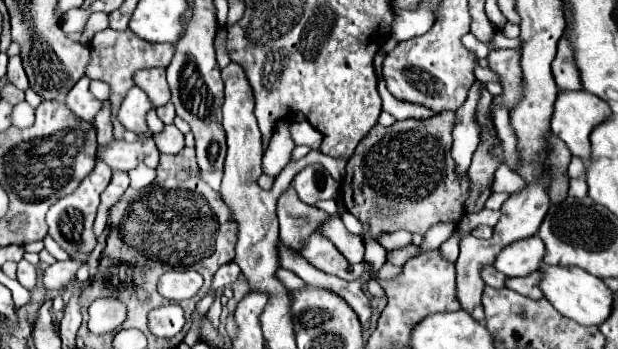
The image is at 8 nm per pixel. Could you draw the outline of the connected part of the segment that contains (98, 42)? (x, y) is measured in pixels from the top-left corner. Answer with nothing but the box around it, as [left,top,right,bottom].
[86,29,174,139]

